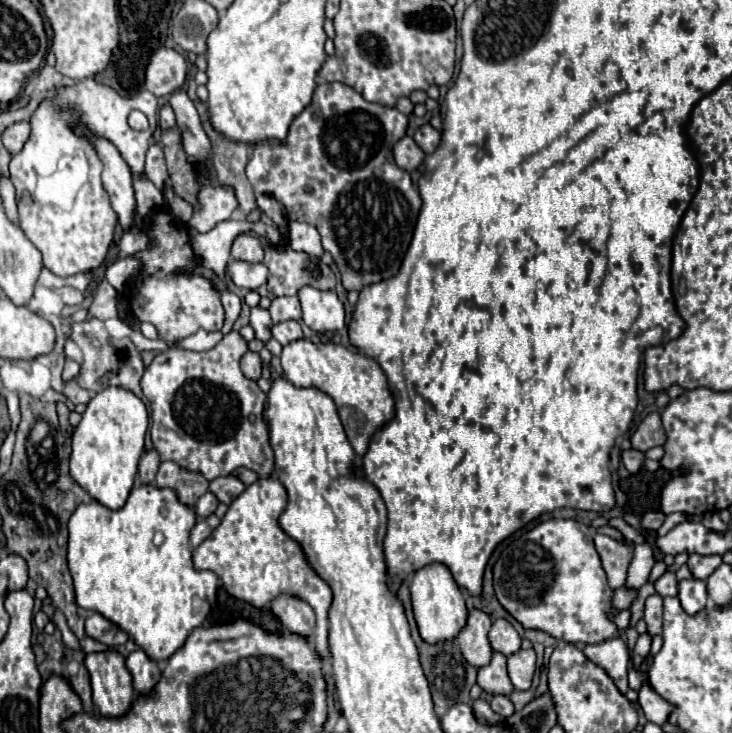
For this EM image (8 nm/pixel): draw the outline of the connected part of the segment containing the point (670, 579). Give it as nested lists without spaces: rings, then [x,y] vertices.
[[[674,572],[662,574],[662,576],[654,582],[654,588],[656,588],[656,592],[658,592],[662,598],[666,598],[666,596],[676,596],[676,594],[678,594],[676,574],[674,574]]]

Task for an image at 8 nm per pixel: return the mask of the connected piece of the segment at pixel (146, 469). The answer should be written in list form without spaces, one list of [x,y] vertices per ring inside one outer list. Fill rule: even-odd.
[[[150,448],[148,452],[142,454],[140,458],[140,466],[138,466],[138,474],[142,478],[142,482],[154,482],[154,476],[158,472],[158,466],[160,466],[160,456],[158,456],[158,450],[156,448]]]

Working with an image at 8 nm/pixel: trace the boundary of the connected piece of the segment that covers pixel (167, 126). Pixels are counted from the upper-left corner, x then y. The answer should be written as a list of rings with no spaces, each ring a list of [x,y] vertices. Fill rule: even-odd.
[[[164,106],[160,108],[160,118],[158,118],[158,124],[162,128],[162,132],[168,132],[172,128],[176,128],[176,118],[174,118],[174,112],[170,106]]]

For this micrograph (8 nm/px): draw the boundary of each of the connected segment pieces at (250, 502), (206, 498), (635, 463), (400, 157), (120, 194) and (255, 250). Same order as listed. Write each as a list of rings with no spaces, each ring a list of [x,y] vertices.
[[[276,476],[260,478],[232,500],[220,526],[192,552],[196,570],[212,570],[224,582],[224,588],[234,598],[246,600],[252,606],[268,608],[270,602],[286,592],[308,600],[318,618],[318,630],[328,626],[328,608],[332,604],[330,586],[310,566],[302,546],[290,538],[278,524],[286,508],[286,488]]]
[[[206,492],[206,494],[198,500],[198,504],[196,504],[196,514],[198,514],[198,518],[206,518],[206,516],[214,514],[216,506],[218,506],[218,498],[216,498],[212,492]]]
[[[630,448],[630,450],[622,452],[622,462],[624,462],[626,470],[632,472],[632,474],[636,474],[636,472],[640,472],[644,468],[644,460],[646,460],[646,454],[640,452],[640,450]]]
[[[404,136],[400,142],[396,142],[394,146],[394,160],[396,160],[396,166],[406,170],[406,172],[412,172],[416,170],[422,162],[424,162],[424,152],[418,148],[418,144],[410,138],[410,136]]]
[[[82,122],[74,124],[72,130],[78,136],[84,136],[92,142],[98,158],[104,164],[104,172],[102,172],[102,184],[104,190],[110,196],[112,208],[118,216],[118,222],[122,224],[124,232],[132,228],[132,214],[134,214],[134,190],[132,190],[132,172],[130,166],[126,164],[126,160],[120,156],[120,152],[116,150],[116,146],[112,142],[108,142],[106,138],[96,136],[94,132],[90,132]]]
[[[240,234],[232,244],[232,258],[244,262],[262,262],[264,260],[264,246],[252,234]]]

